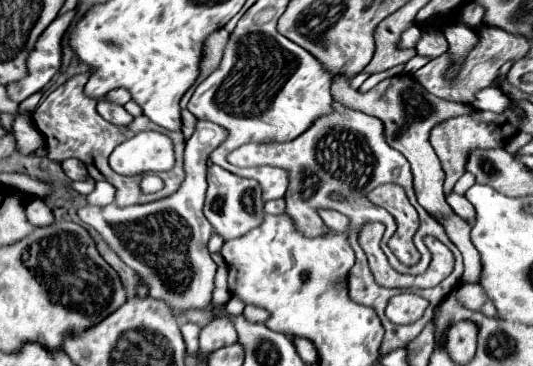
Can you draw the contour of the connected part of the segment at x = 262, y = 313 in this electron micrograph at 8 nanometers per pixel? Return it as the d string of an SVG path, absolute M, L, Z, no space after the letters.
M246 305L244 317L246 317L248 321L256 321L256 323L262 321L262 323L264 323L264 321L268 321L270 313L268 313L266 309L260 309L260 307L254 307L254 305Z

